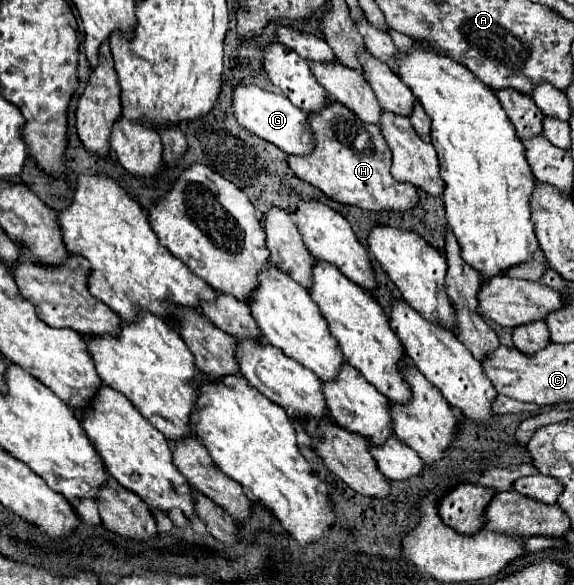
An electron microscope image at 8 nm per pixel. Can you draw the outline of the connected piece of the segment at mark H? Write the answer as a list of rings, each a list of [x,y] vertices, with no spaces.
[[[336,101],[318,117],[310,117],[310,125],[318,141],[314,153],[310,157],[288,157],[288,165],[298,179],[314,185],[332,201],[364,211],[404,213],[418,205],[418,191],[412,185],[394,181],[390,175],[390,149],[378,127],[366,125]]]

